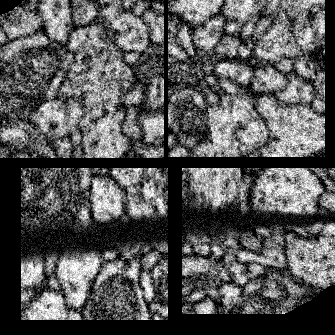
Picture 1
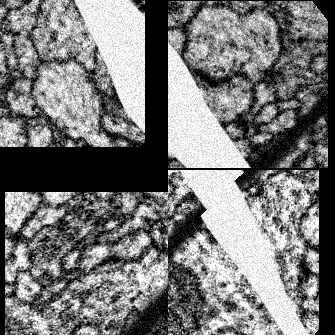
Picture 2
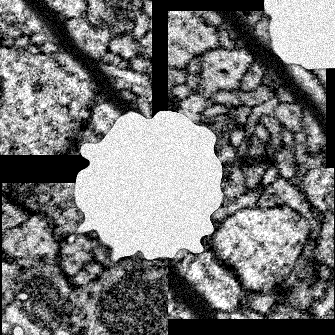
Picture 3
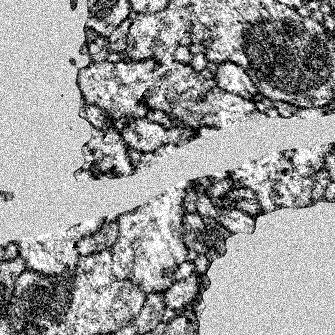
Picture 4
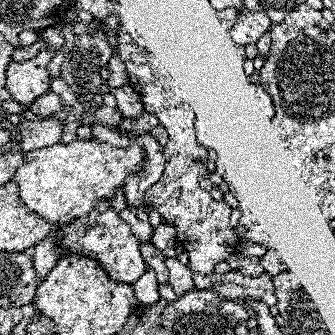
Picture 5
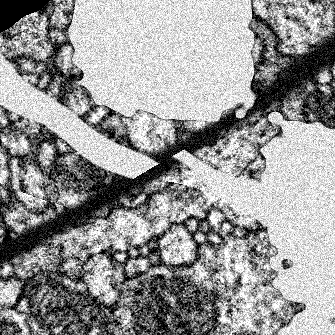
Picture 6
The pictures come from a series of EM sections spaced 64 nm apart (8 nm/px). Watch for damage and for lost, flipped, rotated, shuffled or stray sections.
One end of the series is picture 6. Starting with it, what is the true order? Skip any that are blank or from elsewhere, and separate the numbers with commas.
6, 1, 4, 2, 5, 3

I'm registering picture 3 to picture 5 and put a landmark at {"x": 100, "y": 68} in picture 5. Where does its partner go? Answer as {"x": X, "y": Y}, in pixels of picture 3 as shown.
{"x": 227, "y": 139}

